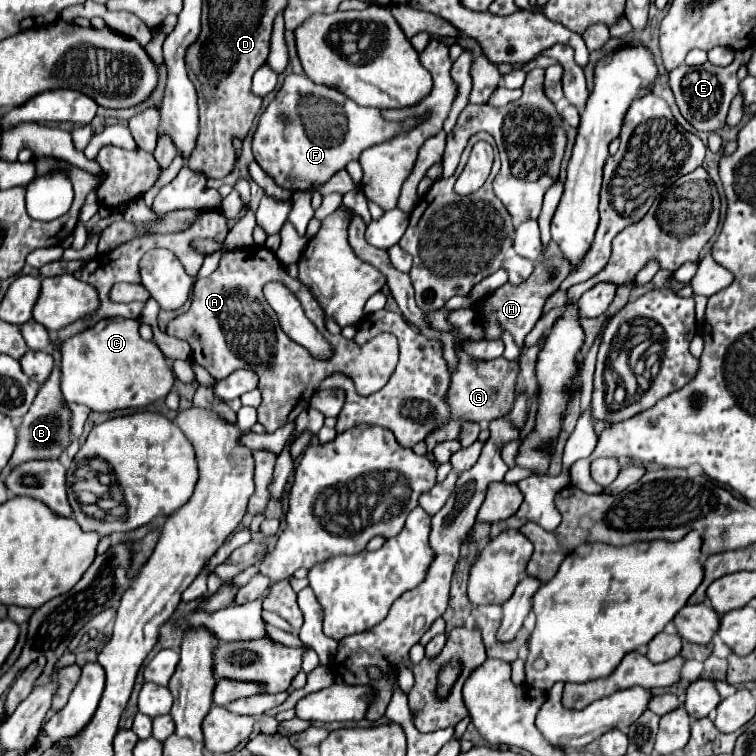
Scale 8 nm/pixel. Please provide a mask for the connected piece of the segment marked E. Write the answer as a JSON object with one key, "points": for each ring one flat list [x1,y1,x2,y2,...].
{"points":[[734,61,728,67,716,67,712,63,704,63,700,67,680,65,674,71,670,71,670,89,676,97,676,105,684,115,684,119,696,131,718,131,726,123,728,107,738,93,738,79,736,79,738,67,740,61]]}

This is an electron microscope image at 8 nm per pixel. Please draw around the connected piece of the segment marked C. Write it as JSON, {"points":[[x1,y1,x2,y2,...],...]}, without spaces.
{"points":[[112,317,96,323,92,329,86,329,68,341,62,343,62,393,68,403,80,403,90,407,92,411,116,411,116,409,138,409,146,407,158,399,164,399,174,383,176,375,164,357,164,353,158,349,156,343,144,341,138,333,138,321,134,319,122,319]]}

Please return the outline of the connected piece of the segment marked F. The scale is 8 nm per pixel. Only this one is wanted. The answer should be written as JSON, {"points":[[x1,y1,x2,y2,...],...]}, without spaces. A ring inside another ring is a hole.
{"points":[[290,73,274,101,260,115,252,137,252,153,262,171,270,175,282,189,316,191,334,173,344,169,350,161,358,159,362,149,380,141,390,141,396,135,418,127,426,119,428,115,408,117,406,121,386,121,382,119,380,109,360,107,336,89,316,85,306,75],[280,115,286,115,290,121,284,125],[310,127,316,127,318,133,310,135]]}

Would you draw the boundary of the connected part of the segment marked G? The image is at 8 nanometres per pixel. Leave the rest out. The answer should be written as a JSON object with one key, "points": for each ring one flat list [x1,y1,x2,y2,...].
{"points":[[456,345,458,349,458,357,460,357,460,365,456,369,456,373,452,375,452,385,448,391,448,399,452,405,452,421,448,425,444,425,444,429,436,429,436,433,430,433,426,439,428,445,428,453,432,453,432,449,450,439,456,437,460,431,460,423,462,421,492,421,496,417,502,417,504,413,510,411,512,401,516,397,514,393,514,385,516,385,516,377,518,377,518,363,516,361,506,361,504,357,498,357,494,361,474,361,470,359,460,345]]}

